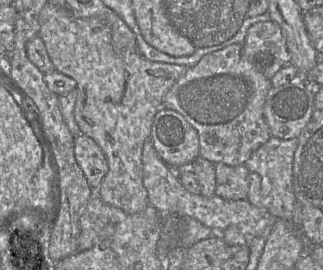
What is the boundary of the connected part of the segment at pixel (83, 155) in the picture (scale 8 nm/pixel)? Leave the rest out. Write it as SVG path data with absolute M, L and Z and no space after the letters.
M81 134L74 137L75 158L90 186L97 191L109 166L107 158L100 146L90 137Z

